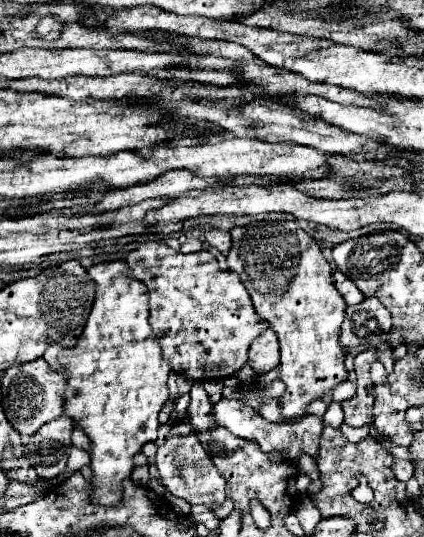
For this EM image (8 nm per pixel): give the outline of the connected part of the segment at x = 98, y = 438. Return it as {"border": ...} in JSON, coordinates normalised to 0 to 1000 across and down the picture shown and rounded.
{"border":[[[290,486],[238,490],[215,497],[205,508],[224,527],[224,568],[215,575],[191,631],[172,650],[149,650],[134,639],[116,642],[101,669],[125,691],[144,691],[158,702],[158,721],[149,728],[149,769],[215,818],[215,933],[224,940],[281,944],[281,937],[290,933],[290,896],[309,888],[318,847],[342,825],[370,818],[370,777],[389,747],[399,743],[394,702],[403,695],[403,683],[380,661],[380,631],[351,609],[351,546],[342,527],[304,520]]]}

